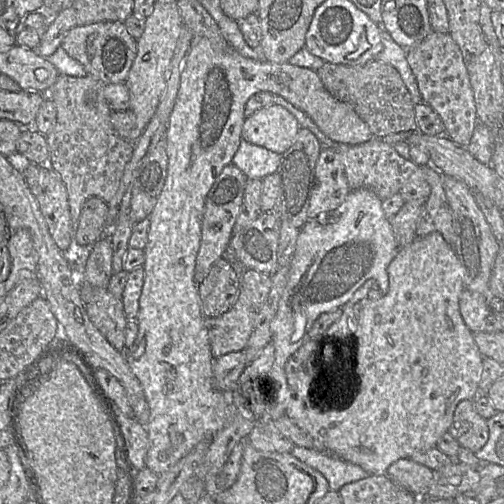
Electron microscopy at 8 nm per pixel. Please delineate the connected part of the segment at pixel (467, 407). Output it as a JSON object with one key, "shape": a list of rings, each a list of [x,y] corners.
{"shape":[[[465,399],[458,403],[447,432],[461,447],[473,453],[480,450],[489,438],[487,420],[477,413],[472,399]]]}

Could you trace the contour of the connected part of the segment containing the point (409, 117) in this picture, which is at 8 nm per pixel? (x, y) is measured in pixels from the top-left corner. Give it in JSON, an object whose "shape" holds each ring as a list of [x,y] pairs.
{"shape":[[[372,60],[363,65],[344,65],[325,62],[317,70],[329,93],[350,105],[368,125],[374,137],[409,134],[417,131],[415,104],[401,76],[392,66]]]}

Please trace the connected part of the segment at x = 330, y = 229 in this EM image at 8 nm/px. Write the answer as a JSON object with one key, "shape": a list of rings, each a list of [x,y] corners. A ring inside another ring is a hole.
{"shape":[[[370,189],[351,190],[345,201],[334,211],[329,223],[315,218],[308,220],[301,228],[295,251],[289,265],[287,284],[279,300],[277,313],[271,322],[271,343],[275,349],[274,364],[267,379],[272,387],[268,393],[269,411],[267,420],[277,420],[286,415],[286,408],[291,399],[291,391],[287,383],[285,366],[288,359],[309,339],[309,332],[315,321],[325,312],[342,308],[355,291],[368,279],[375,279],[381,288],[382,295],[389,288],[387,268],[399,251],[390,220],[386,217],[382,200]]]}

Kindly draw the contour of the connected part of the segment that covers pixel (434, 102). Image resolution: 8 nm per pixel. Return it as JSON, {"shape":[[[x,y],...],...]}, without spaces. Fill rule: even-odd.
{"shape":[[[431,31],[406,52],[421,100],[438,113],[444,125],[444,135],[455,144],[467,147],[479,122],[469,76],[458,45],[449,33]]]}

